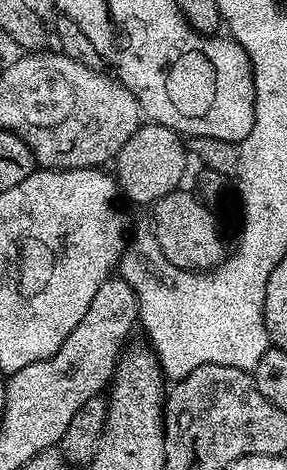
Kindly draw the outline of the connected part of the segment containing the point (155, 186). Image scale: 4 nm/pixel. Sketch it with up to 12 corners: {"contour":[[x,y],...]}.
{"contour":[[140,123],[113,161],[119,191],[154,205],[187,172],[184,137]]}

